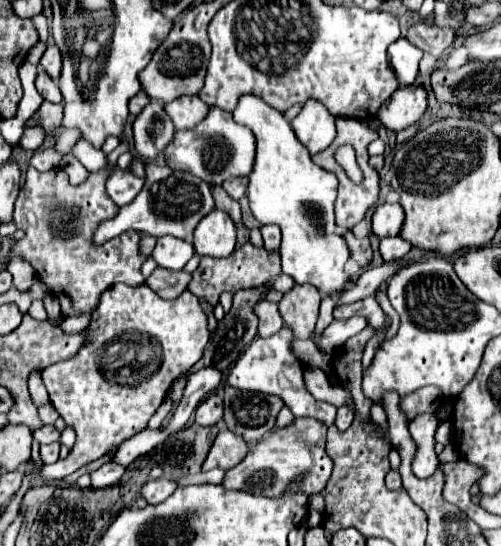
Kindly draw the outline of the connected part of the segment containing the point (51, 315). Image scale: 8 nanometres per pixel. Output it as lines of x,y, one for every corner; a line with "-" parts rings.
48,295
43,299
43,305
48,315
49,321
57,320
60,316
60,304
59,301
52,295

